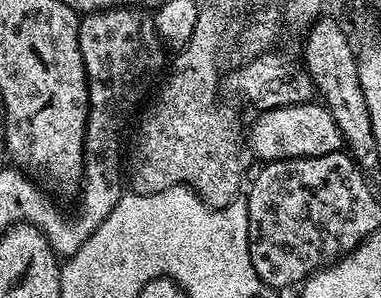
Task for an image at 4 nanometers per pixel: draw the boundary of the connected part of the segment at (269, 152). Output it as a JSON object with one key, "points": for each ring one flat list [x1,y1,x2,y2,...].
{"points":[[311,101,308,103,297,103,296,105,288,105,287,107,281,107,280,109,268,109,267,111,261,112,257,116,258,120,250,127,250,143,248,139,248,151,255,155,256,158,262,159,263,164,275,163,278,159,307,159,308,157,324,157,328,153,336,153,342,151,344,144,342,142,342,134,340,129,336,125,336,121,332,117,332,113,327,109,325,105,318,101]]}

